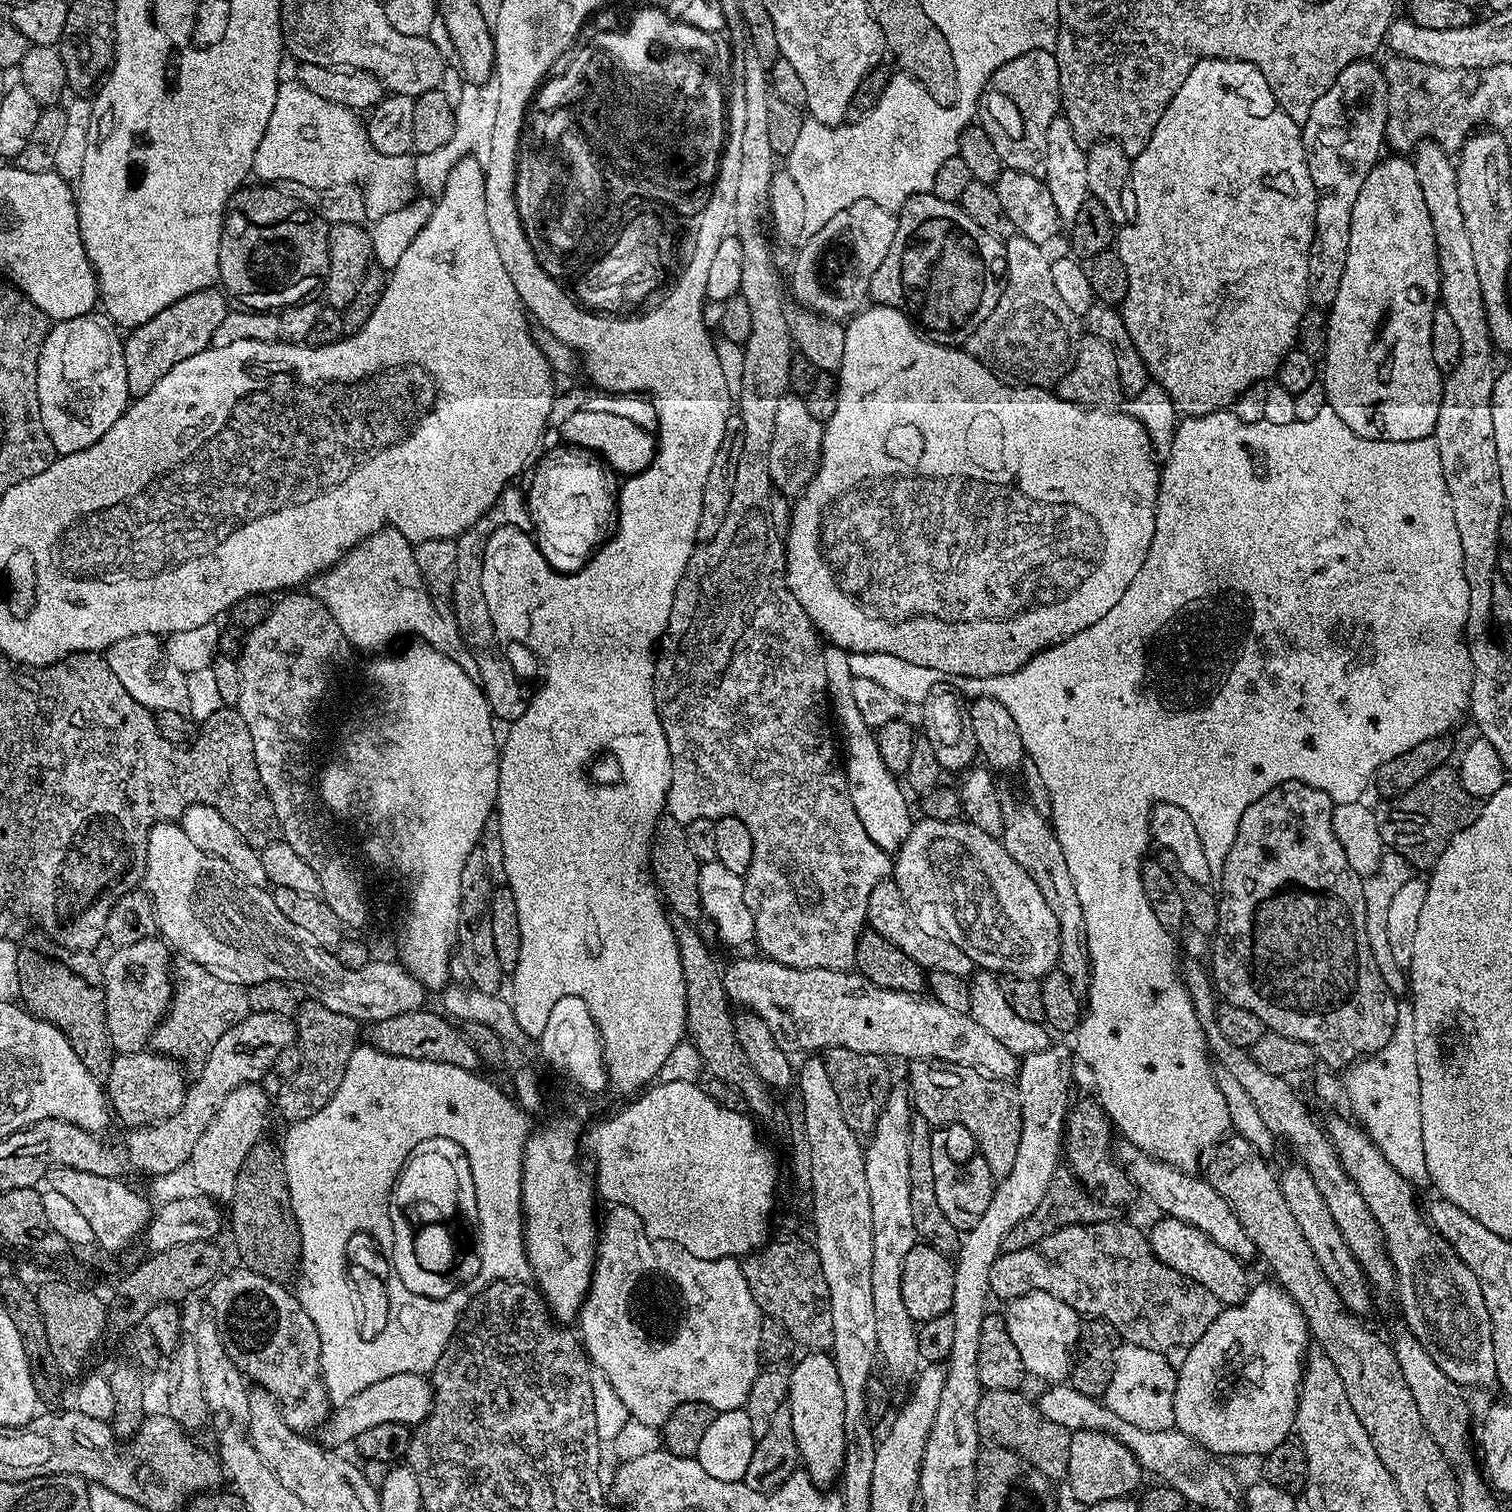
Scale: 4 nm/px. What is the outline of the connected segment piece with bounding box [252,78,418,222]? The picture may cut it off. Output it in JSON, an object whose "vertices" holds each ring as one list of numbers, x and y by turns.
{"vertices":[[285,79,278,90,278,98,274,98,274,110,270,114,270,122,266,122,266,134,262,134,258,154,254,154,252,172,260,179,257,181,289,180,292,184,301,184,302,187,314,188,313,190,343,184,362,185,365,214,372,222,382,218,382,214,402,210,402,206,410,203,418,192,414,159,408,154,385,154,374,150,367,127,362,123,361,117,359,120,356,116,359,115,353,109,326,102,326,98,306,90,306,86,302,86,299,80]]}

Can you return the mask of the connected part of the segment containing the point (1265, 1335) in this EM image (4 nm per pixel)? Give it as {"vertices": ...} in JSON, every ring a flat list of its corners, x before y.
{"vertices":[[1272,1282,1260,1284,1257,1288,1255,1285,1244,1301,1225,1307,1218,1318,1210,1322,1206,1334,1190,1345,1186,1362,1176,1373,1176,1393,1172,1395,1175,1427,1196,1441,1205,1452,1217,1457,1263,1457,1265,1452,1289,1439,1293,1431,1302,1365,1309,1344,1308,1324,1288,1293]]}

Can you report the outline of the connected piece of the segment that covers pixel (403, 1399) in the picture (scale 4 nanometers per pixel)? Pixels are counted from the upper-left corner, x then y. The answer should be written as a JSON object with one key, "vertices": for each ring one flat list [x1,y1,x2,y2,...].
{"vertices":[[419,1372,394,1374,390,1378,374,1382,374,1386,366,1386,366,1390,354,1394,354,1398,350,1398,346,1406,337,1407,335,1410,336,1413,333,1411,323,1421,323,1443,328,1446,351,1445,358,1438,358,1434,362,1434,362,1430,370,1430,370,1426,379,1426,382,1422,423,1425,427,1421,428,1413,432,1411,432,1385]]}

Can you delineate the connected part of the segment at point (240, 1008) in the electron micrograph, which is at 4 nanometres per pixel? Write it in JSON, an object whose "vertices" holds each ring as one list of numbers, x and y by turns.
{"vertices":[[196,966,191,969,185,984,177,983,172,994,170,1014,156,1025,154,1034,148,1040,148,1048,162,1056,171,1056,181,1065,203,1065,210,1050,238,1022,249,1014,248,988,232,978,225,978,215,971,205,971]]}

